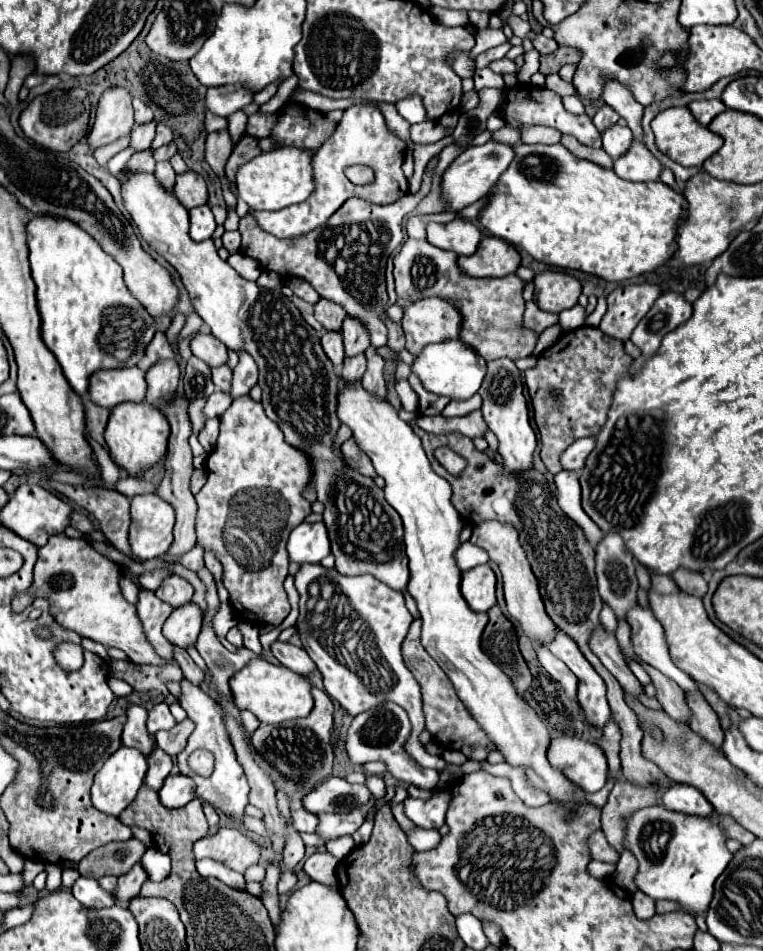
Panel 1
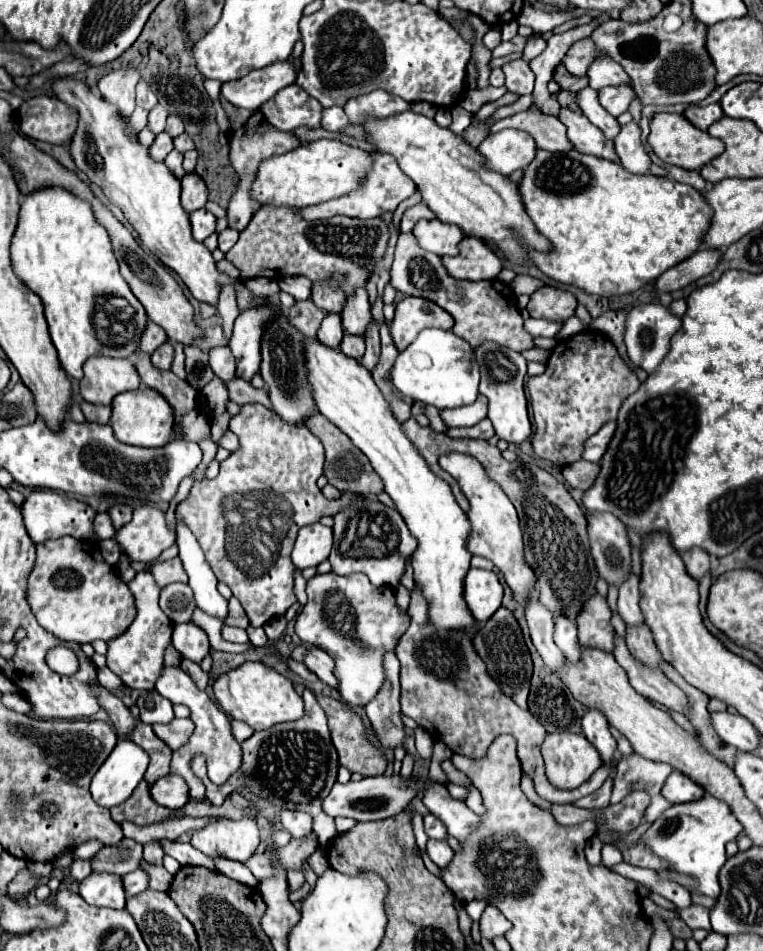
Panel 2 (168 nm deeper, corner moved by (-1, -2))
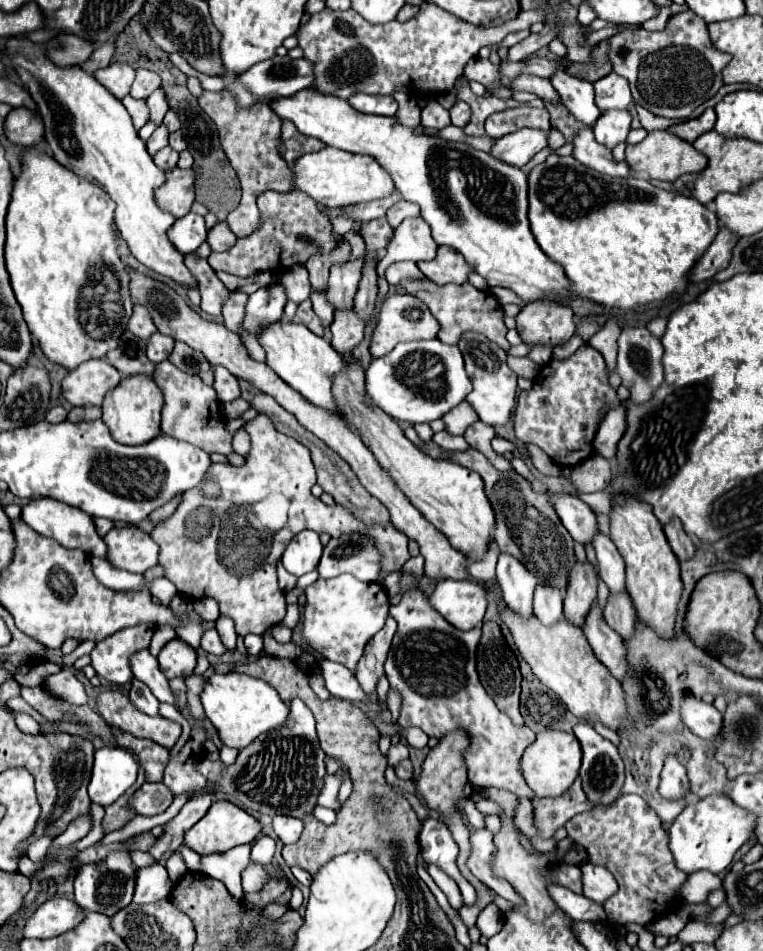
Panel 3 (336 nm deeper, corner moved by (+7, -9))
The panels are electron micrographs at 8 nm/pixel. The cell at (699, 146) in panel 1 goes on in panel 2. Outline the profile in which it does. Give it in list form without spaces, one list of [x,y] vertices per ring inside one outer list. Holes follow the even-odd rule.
[[[655,114],[651,120],[651,134],[649,134],[649,144],[653,152],[667,164],[681,166],[685,170],[701,170],[709,160],[717,158],[723,150],[725,144],[713,136],[709,136],[703,130],[697,130],[683,114]]]

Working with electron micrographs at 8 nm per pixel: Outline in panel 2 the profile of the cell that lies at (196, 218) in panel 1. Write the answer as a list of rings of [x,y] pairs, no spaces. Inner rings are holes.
[[[205,208],[191,212],[189,218],[191,218],[191,226],[193,226],[193,238],[197,242],[203,242],[207,236],[211,236],[215,232],[215,216],[211,212],[207,212]]]

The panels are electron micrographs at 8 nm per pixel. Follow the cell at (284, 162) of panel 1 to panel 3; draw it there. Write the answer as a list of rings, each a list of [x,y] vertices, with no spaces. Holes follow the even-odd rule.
[[[325,147],[315,153],[307,153],[297,159],[293,169],[295,189],[311,195],[319,205],[327,207],[345,207],[351,203],[363,203],[363,201],[375,201],[381,197],[389,197],[397,191],[393,179],[377,159],[361,153],[347,153],[335,147]]]

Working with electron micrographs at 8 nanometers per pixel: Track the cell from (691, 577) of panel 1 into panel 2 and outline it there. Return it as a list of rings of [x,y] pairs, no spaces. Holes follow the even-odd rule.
[[[689,550],[681,558],[683,558],[683,564],[685,564],[689,576],[693,576],[695,580],[701,580],[711,568],[711,558],[703,550]]]

